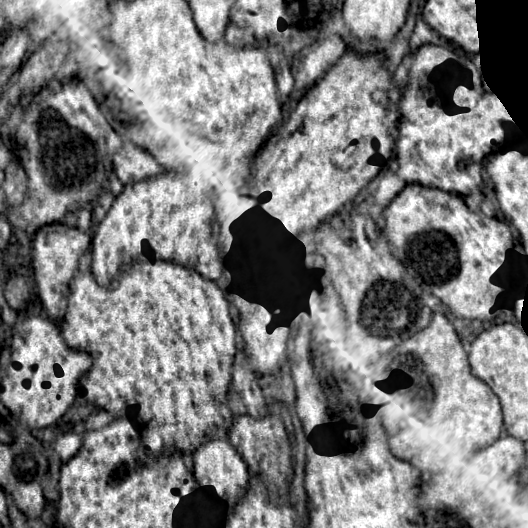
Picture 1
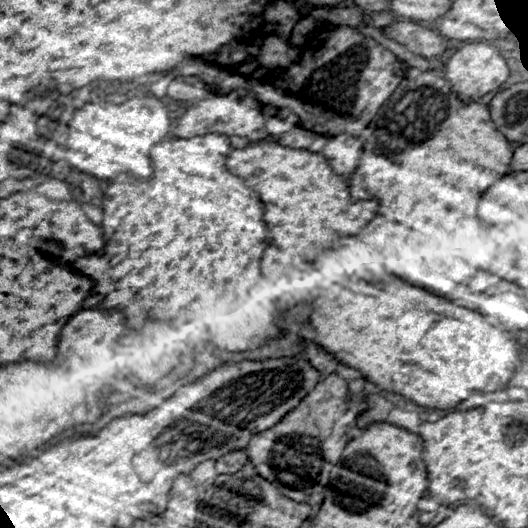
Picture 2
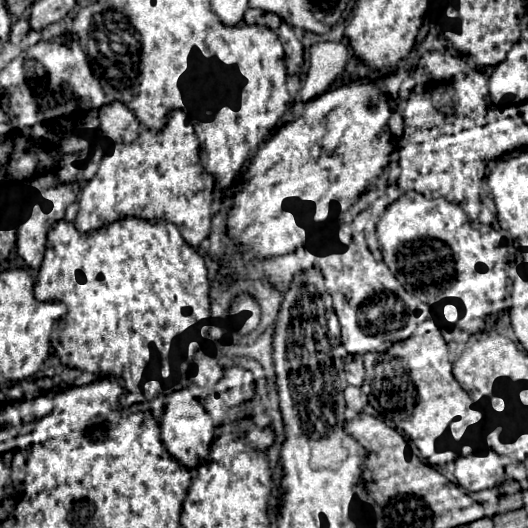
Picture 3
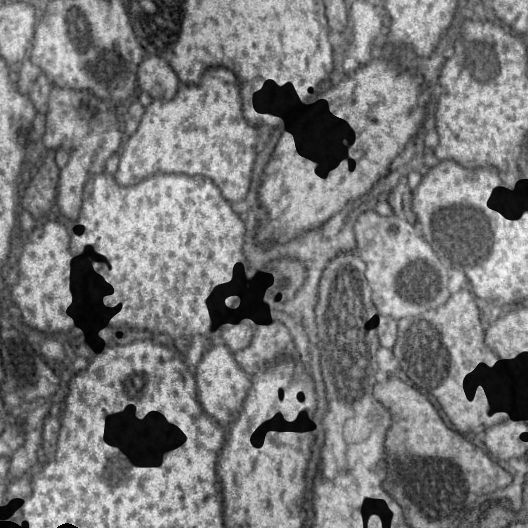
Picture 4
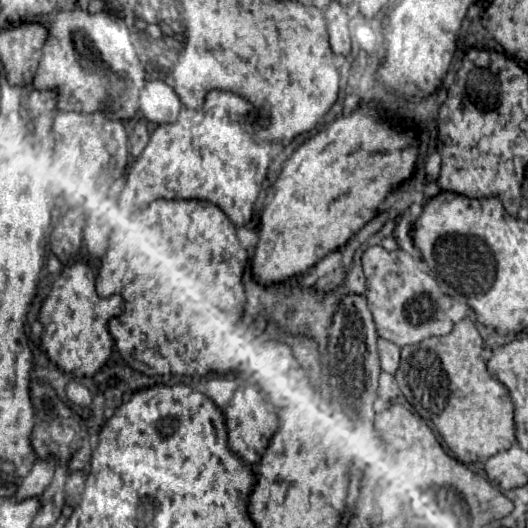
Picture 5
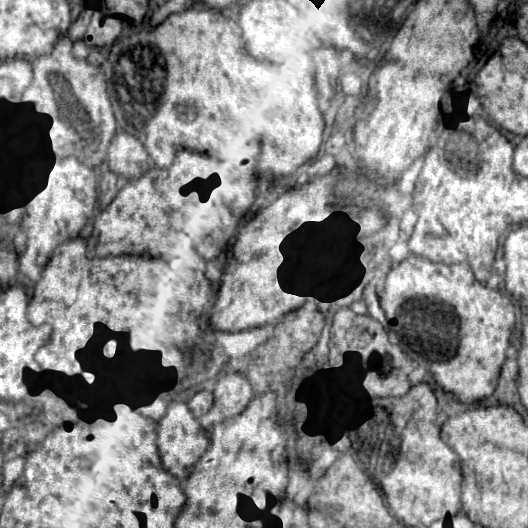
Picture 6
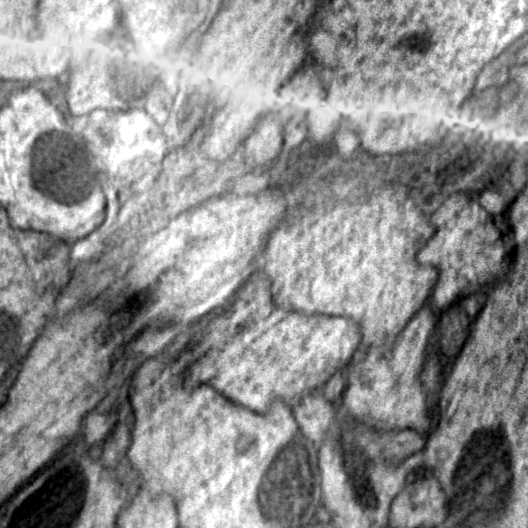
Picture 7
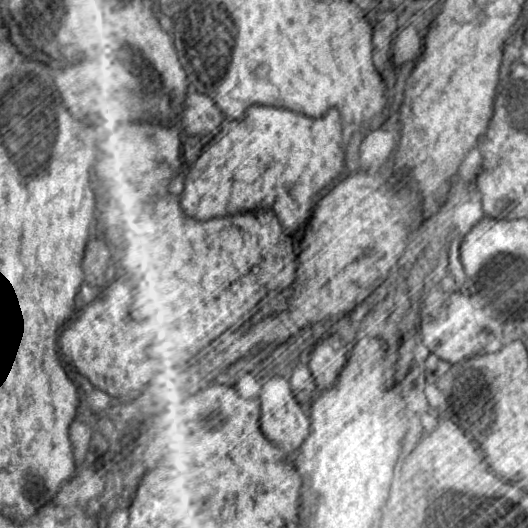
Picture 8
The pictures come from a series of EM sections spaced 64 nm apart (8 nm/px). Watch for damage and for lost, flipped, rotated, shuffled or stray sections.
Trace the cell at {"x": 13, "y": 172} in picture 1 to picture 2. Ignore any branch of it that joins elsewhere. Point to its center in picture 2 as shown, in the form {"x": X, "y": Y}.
{"x": 279, "y": 53}

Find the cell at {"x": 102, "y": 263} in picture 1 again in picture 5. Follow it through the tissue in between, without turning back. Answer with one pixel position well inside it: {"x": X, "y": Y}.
{"x": 210, "y": 154}

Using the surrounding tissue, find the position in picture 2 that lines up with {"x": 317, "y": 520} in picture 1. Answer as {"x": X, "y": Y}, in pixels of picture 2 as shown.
{"x": 84, "y": 441}

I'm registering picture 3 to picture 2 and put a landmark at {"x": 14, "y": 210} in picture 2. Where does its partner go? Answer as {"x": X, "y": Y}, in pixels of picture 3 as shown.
{"x": 41, "y": 453}

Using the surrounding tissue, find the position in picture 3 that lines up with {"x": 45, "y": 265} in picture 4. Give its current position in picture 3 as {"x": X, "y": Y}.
{"x": 8, "y": 308}

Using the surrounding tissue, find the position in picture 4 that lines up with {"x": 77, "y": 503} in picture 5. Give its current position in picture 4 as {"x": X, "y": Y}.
{"x": 50, "y": 456}

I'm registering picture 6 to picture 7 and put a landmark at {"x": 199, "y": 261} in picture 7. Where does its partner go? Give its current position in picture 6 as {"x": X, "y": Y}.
{"x": 275, "y": 260}

